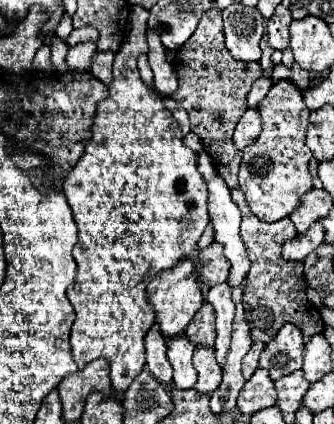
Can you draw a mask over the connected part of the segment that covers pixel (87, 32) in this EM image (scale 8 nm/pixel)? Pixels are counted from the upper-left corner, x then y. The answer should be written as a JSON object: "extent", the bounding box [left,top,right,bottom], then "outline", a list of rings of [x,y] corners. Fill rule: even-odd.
{"extent":[68,28,98,46],"outline":[[[80,28],[80,30],[72,30],[72,34],[68,36],[68,44],[76,46],[82,42],[96,42],[98,40],[98,32],[94,28]]]}

